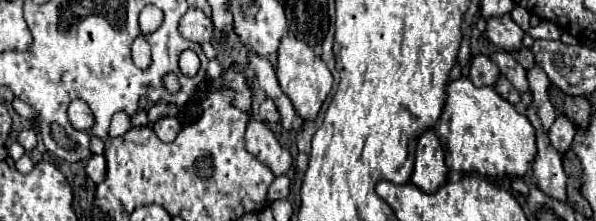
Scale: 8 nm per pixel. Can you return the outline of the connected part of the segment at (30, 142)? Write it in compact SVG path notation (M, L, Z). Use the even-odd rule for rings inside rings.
M25 129L25 131L19 133L17 141L25 147L25 151L31 151L37 145L37 133L33 129Z

